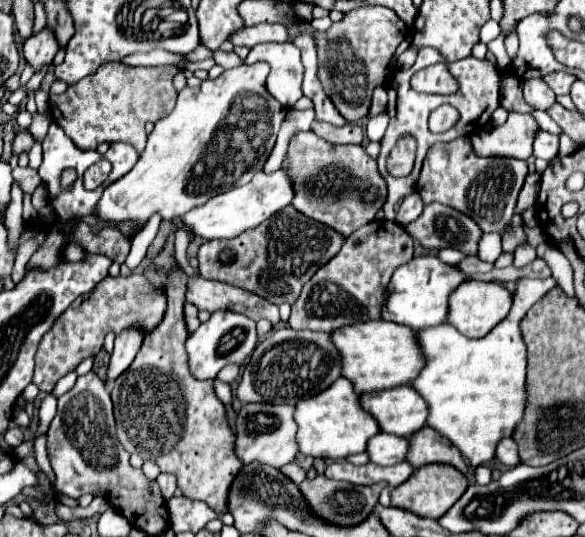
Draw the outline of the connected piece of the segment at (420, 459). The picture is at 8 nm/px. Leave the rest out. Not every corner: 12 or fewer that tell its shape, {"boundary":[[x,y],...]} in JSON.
{"boundary":[[428,425],[410,435],[412,467],[468,469],[460,451]]}

